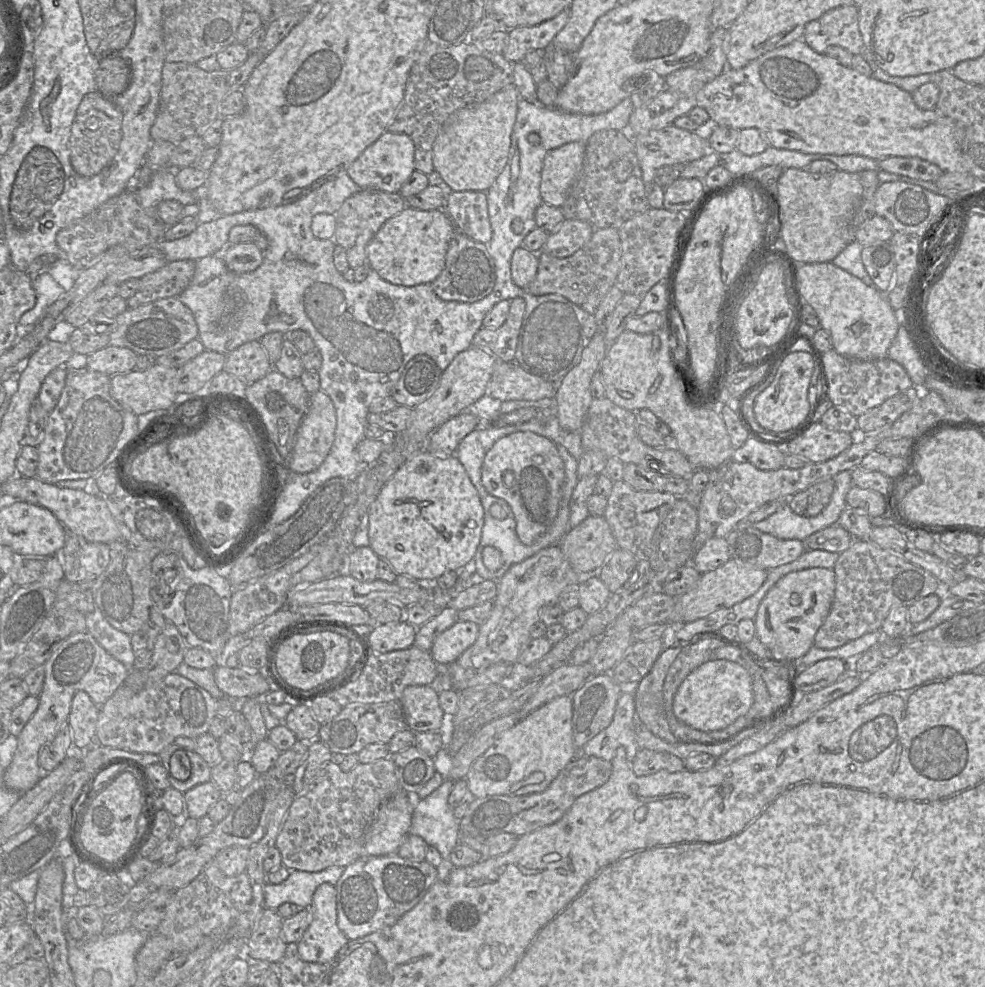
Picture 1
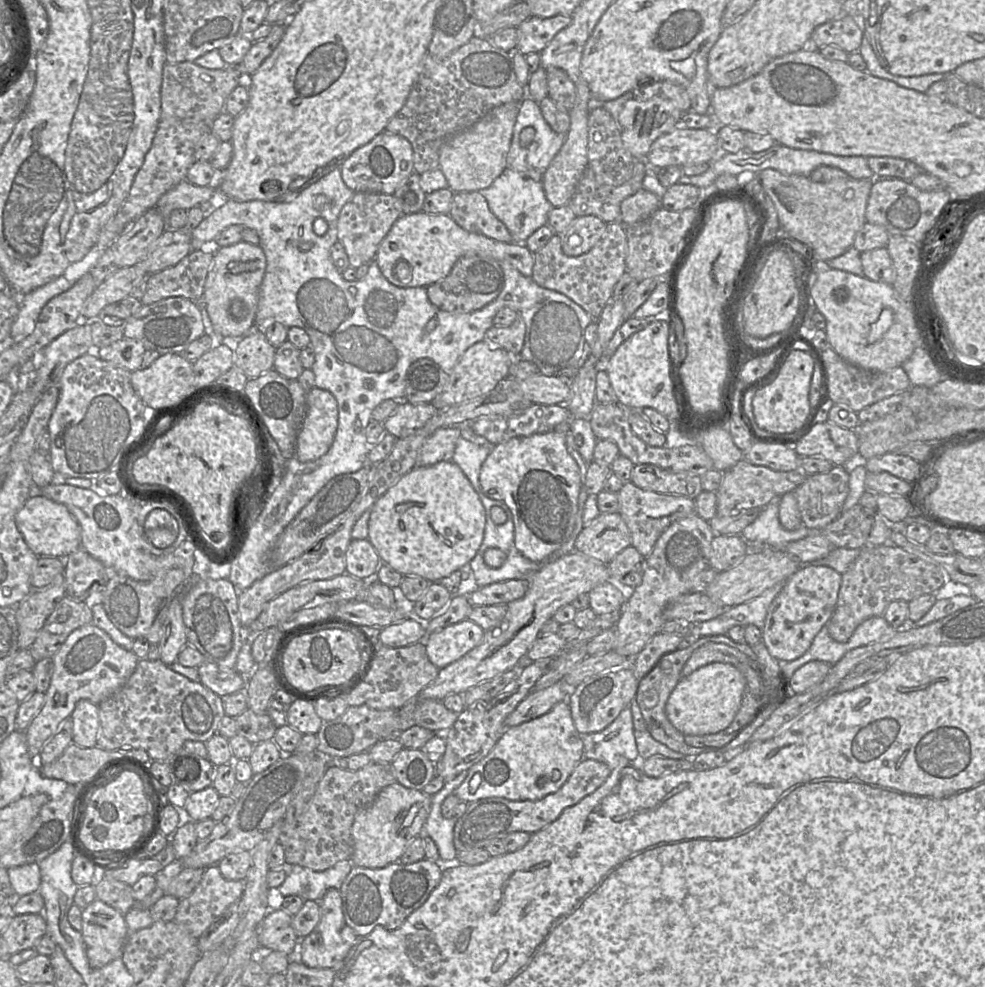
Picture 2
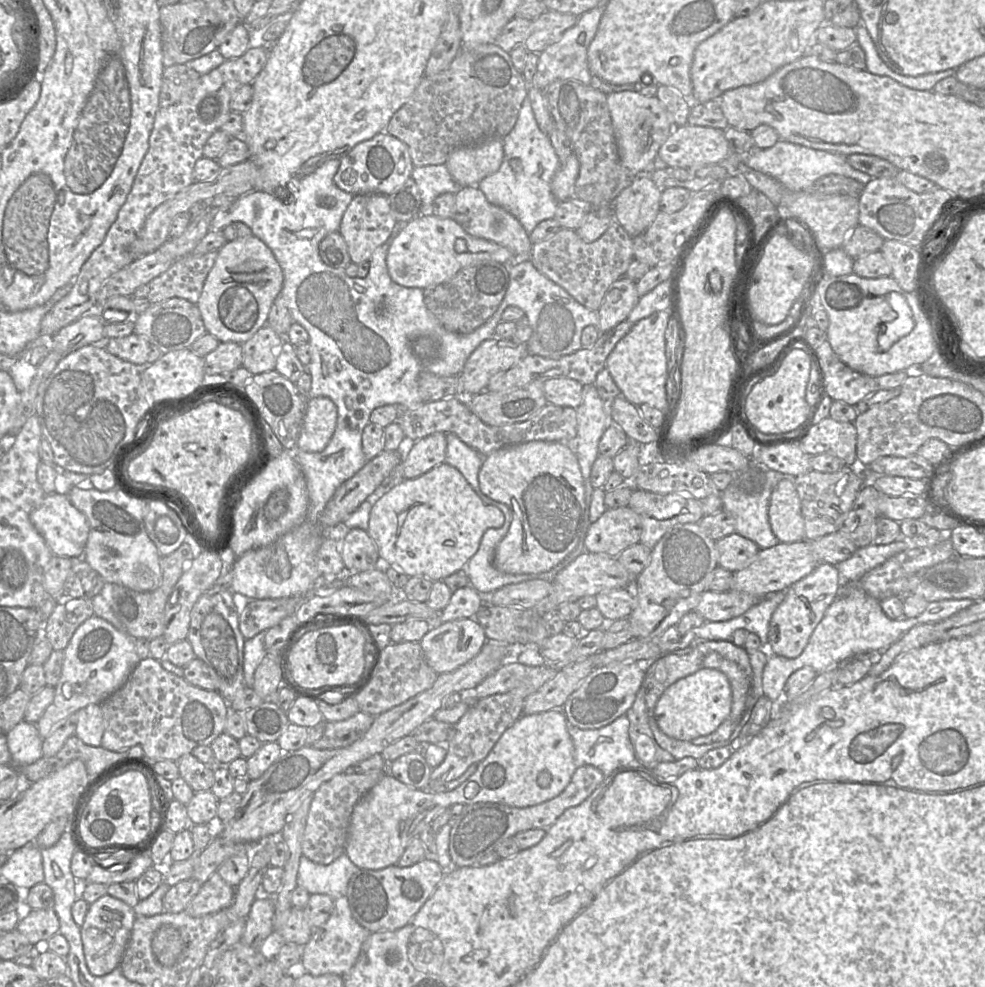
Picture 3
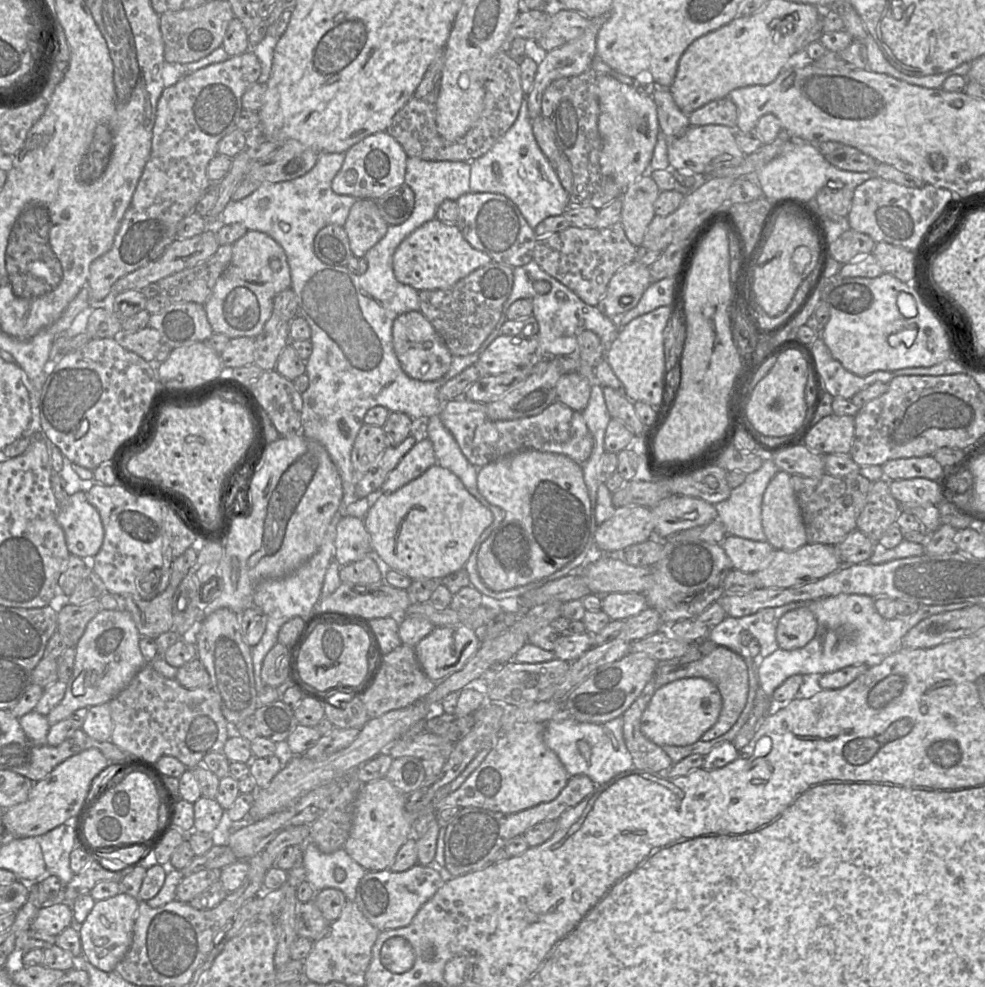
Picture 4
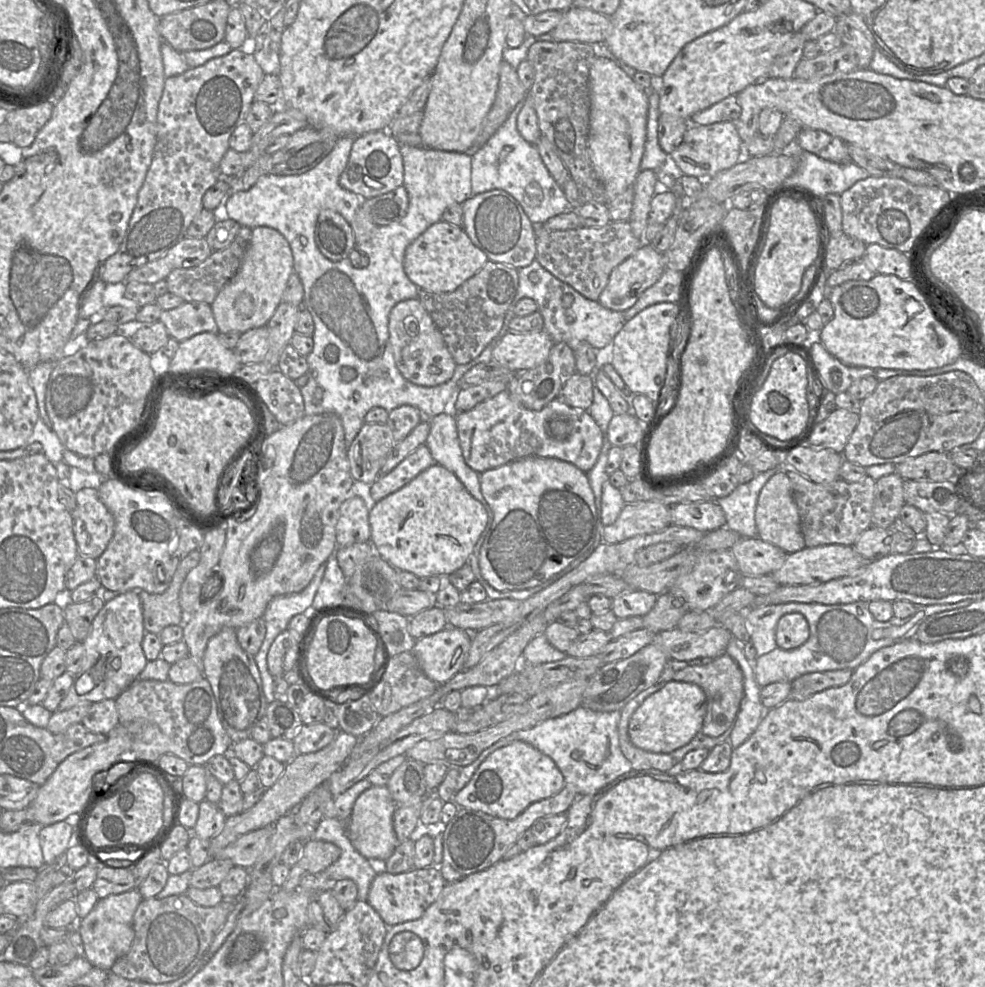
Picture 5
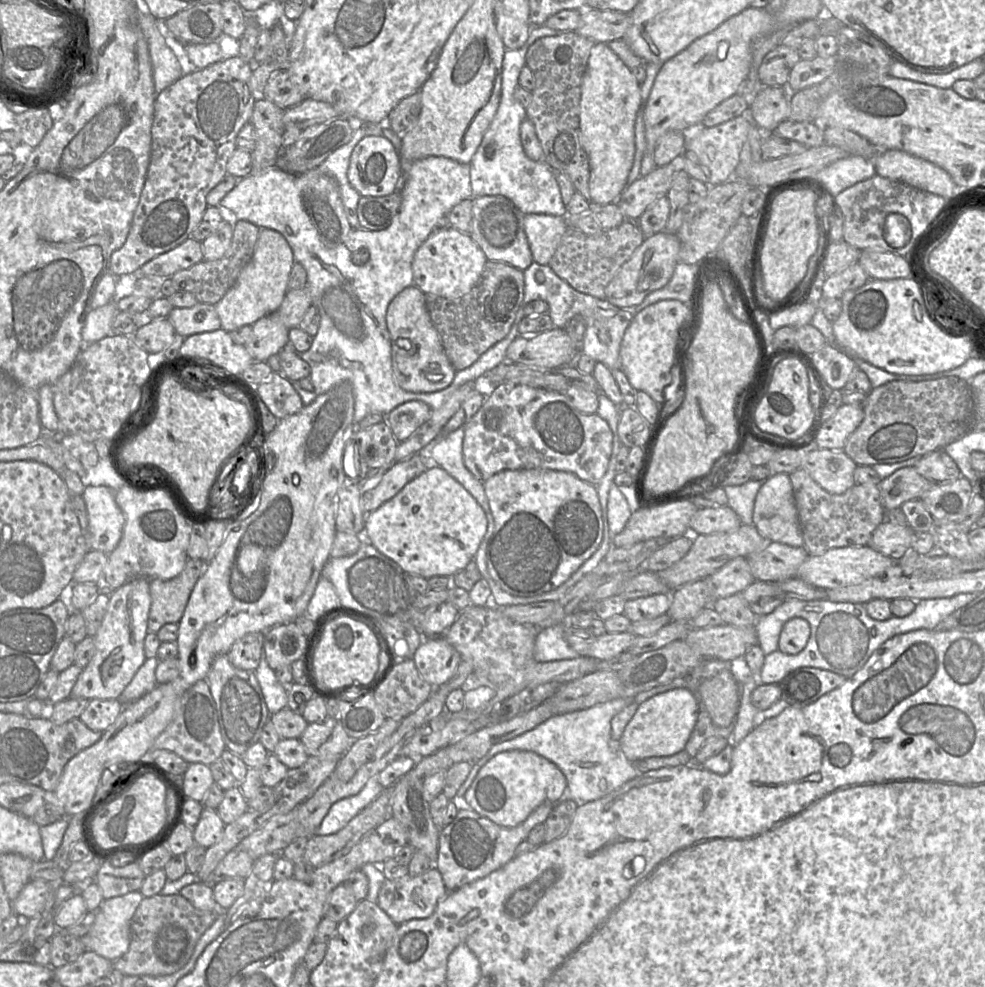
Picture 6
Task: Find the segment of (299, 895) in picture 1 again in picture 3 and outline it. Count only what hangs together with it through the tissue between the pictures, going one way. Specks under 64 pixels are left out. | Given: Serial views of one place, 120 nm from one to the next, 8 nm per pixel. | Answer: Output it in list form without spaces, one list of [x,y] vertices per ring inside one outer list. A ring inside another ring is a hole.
[[[344,852],[332,863],[322,865],[301,856],[297,886],[311,894],[326,894],[332,899],[346,896],[350,878],[359,868]]]

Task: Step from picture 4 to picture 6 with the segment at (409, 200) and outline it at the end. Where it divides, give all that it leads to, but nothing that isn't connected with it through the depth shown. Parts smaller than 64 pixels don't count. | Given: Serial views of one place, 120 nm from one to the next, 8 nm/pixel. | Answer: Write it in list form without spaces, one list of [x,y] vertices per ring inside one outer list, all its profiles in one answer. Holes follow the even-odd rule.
[[[401,191],[387,196],[361,196],[357,215],[362,229],[383,230],[391,225],[402,202]]]

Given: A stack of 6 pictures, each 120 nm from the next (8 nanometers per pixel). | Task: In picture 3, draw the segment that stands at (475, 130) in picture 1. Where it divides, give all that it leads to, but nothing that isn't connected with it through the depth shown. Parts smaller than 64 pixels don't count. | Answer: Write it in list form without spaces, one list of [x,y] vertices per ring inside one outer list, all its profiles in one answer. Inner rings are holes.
[[[495,138],[476,145],[456,148],[450,153],[445,166],[452,178],[464,188],[477,186],[484,178],[497,172],[503,162],[503,158],[503,138]]]

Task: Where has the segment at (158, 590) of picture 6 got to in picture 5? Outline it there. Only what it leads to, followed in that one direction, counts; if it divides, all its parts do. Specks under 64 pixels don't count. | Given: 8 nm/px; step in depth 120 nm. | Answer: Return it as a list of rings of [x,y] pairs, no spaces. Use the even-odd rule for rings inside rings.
[[[193,550],[182,558],[170,585],[163,593],[151,594],[145,590],[138,591],[146,632],[159,634],[169,625],[182,625],[183,612],[179,602],[180,589],[187,574],[198,565],[199,560],[199,550]]]

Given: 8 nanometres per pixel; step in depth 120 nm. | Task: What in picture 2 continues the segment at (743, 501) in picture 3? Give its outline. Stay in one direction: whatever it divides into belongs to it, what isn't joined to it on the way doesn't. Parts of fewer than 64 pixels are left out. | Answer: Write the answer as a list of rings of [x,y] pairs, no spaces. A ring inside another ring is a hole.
[[[781,496],[774,497],[760,512],[753,523],[741,532],[748,544],[765,544],[769,547],[783,547],[787,543],[810,536],[820,535],[822,530],[800,528],[788,531],[779,522],[779,503]]]

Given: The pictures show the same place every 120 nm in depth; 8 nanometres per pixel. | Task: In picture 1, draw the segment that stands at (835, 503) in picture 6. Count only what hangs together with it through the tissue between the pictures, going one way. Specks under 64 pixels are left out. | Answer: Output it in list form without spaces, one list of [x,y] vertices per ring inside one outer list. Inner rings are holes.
[[[833,478],[820,480],[790,497],[788,505],[799,516],[806,518],[815,517],[829,504],[833,492]]]

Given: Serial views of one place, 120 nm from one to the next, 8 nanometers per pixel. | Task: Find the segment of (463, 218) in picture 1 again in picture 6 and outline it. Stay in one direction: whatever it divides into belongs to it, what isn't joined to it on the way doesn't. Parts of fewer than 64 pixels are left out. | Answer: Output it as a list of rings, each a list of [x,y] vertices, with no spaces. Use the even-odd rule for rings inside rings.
[[[504,196],[473,197],[470,236],[482,249],[486,258],[507,263],[521,271],[533,262],[532,252],[524,230],[525,214]]]

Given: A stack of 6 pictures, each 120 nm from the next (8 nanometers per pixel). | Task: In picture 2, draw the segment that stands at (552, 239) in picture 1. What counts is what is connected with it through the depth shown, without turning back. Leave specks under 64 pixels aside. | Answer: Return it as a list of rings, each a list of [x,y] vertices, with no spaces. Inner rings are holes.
[[[594,215],[576,217],[568,228],[559,234],[563,253],[571,257],[587,253],[600,240],[606,225],[607,223]]]

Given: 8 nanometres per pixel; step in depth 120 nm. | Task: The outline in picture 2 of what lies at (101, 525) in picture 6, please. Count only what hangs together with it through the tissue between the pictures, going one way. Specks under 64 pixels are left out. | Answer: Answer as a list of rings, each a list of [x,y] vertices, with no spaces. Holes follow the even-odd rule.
[[[38,491],[18,511],[15,522],[27,546],[38,557],[66,558],[82,548],[81,528],[75,517],[66,506],[42,496]]]

